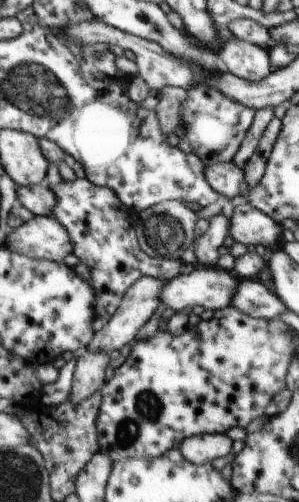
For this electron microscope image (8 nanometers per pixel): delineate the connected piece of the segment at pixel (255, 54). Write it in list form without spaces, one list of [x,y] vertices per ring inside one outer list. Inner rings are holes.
[[[225,34],[218,57],[225,70],[248,81],[260,81],[273,71],[267,50]]]

